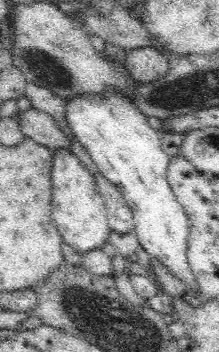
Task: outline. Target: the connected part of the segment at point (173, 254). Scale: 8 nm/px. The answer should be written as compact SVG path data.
M110 86L104 88L101 94L92 92L65 99L65 118L77 141L82 144L84 150L98 166L99 172L119 188L119 192L131 207L134 222L132 233L138 238L139 245L150 254L150 257L160 259L170 272L183 281L186 286L185 294L190 290L197 292L197 283L194 274L190 271L186 257L188 218L182 205L177 202L167 180L170 157L160 147L162 138L160 131L153 129L148 124L148 116L142 114L140 108L126 94L122 94L120 90L110 88Z

